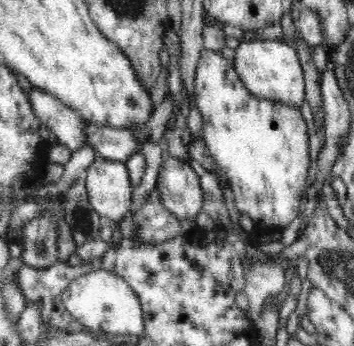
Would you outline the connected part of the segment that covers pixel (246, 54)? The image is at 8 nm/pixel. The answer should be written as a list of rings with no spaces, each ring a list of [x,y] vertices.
[[[270,39],[242,41],[235,49],[233,64],[242,84],[252,96],[292,106],[305,102],[305,77],[297,51],[292,45]]]

